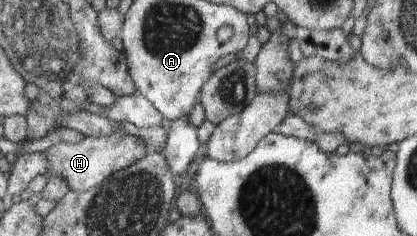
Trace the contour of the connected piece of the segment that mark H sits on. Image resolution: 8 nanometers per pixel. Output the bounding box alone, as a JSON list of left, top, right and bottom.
[42,135,147,192]

